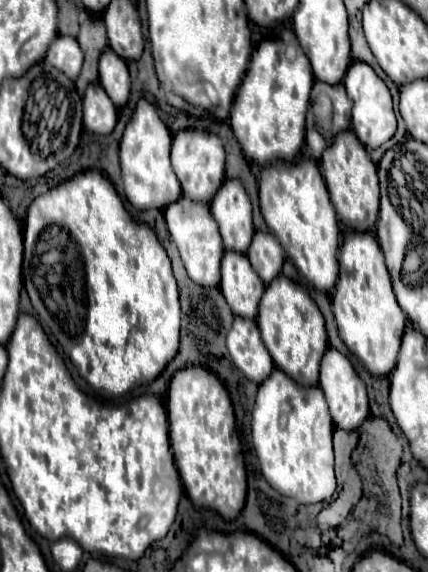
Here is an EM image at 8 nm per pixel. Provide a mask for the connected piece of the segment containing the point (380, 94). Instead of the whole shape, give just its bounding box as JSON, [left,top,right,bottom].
[343,61,397,149]

